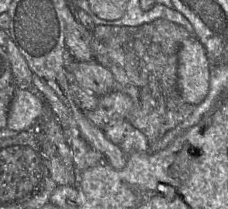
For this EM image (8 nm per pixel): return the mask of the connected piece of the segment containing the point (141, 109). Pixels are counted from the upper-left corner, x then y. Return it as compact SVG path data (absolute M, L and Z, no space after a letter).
M156 19L138 26L98 25L92 31L94 60L112 72L115 78L114 90L130 96L132 108L126 120L146 136L148 144L158 141L168 131L182 123L196 107L182 99L177 85L178 51L181 43L190 36L184 27L166 19Z

